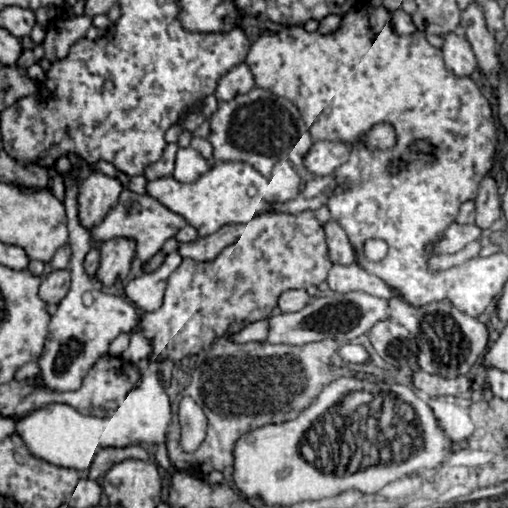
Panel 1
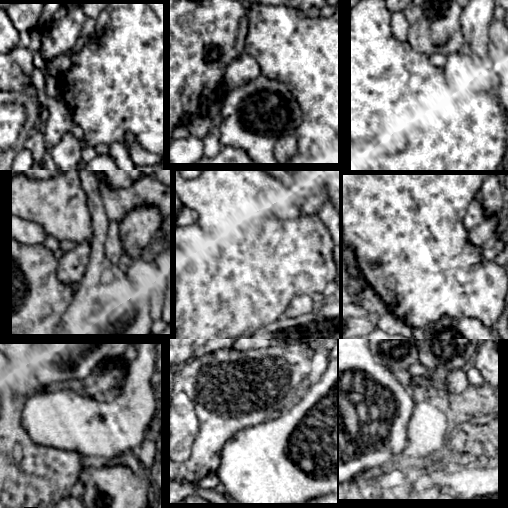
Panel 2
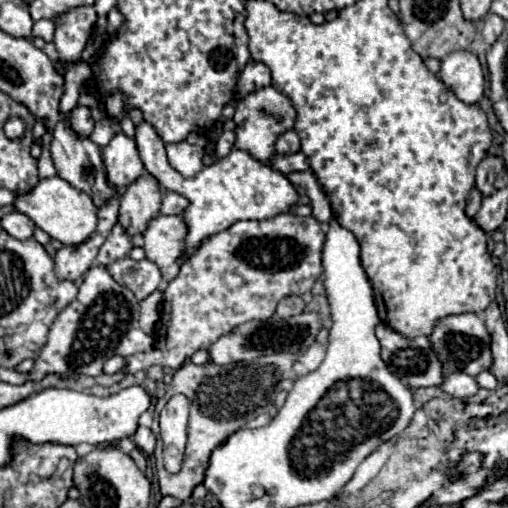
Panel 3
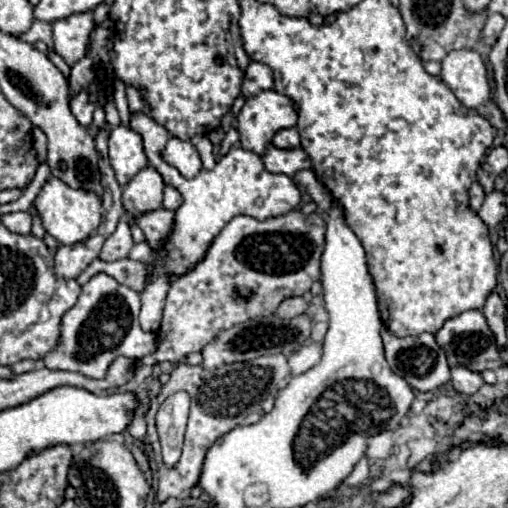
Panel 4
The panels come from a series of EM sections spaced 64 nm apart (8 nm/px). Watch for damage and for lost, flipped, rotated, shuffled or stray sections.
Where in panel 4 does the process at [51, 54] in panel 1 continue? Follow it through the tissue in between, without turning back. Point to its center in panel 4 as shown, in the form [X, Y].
[71, 36]

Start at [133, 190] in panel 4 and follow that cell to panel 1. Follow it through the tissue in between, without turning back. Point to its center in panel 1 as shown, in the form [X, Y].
[116, 255]

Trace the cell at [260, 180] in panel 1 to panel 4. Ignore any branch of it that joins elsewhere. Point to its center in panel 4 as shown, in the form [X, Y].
[239, 185]

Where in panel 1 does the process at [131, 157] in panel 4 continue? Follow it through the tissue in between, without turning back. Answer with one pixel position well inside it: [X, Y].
[99, 193]

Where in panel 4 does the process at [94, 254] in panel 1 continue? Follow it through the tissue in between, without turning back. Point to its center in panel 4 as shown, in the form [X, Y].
[118, 246]

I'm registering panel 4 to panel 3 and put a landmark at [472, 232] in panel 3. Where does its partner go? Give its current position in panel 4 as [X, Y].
[472, 232]

